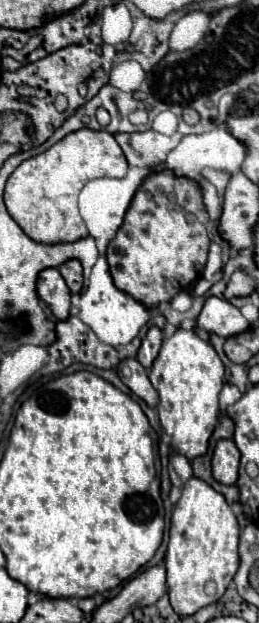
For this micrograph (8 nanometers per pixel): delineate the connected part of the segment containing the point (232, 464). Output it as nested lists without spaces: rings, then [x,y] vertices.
[[[220,440],[212,456],[212,474],[218,482],[234,486],[240,468],[240,450],[232,440]]]

